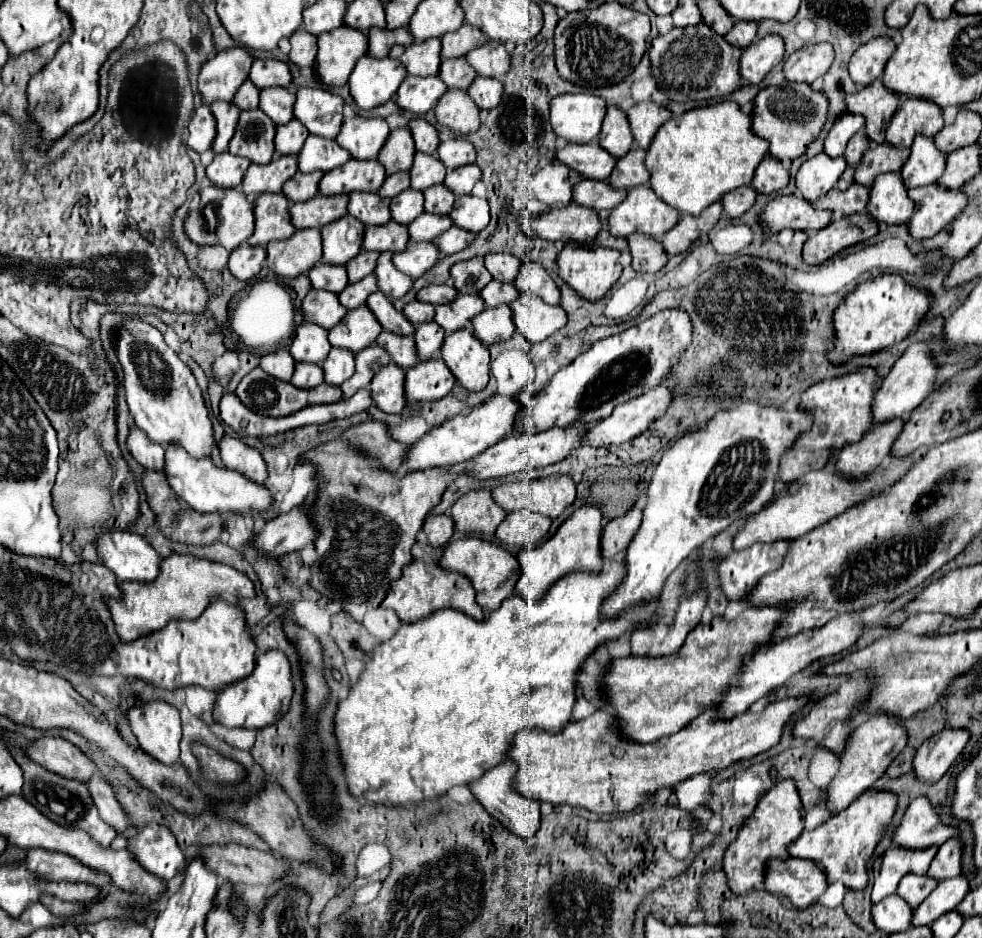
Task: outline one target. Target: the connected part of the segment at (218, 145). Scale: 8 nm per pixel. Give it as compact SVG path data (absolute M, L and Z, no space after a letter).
M214 102L210 104L210 110L216 118L216 138L212 142L212 152L220 154L228 150L228 142L234 136L240 110L234 108L234 104L230 102Z

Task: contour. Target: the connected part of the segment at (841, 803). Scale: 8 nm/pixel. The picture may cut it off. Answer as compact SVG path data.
M886 714L870 716L866 722L856 726L850 732L848 742L840 754L838 774L826 786L826 810L830 814L836 814L848 808L864 790L868 790L886 772L890 762L902 752L904 746L906 746L906 732L900 726L900 720L888 718Z

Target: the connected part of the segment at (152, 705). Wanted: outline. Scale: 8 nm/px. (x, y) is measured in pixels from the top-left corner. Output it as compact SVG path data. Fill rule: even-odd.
M154 700L142 702L128 712L130 728L138 740L138 746L166 766L178 764L180 756L180 714L174 706Z

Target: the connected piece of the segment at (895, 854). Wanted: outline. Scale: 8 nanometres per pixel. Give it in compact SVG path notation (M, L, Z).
M890 846L880 860L880 868L872 868L874 874L874 888L872 888L872 902L880 902L882 898L896 892L898 882L906 874L926 874L932 858L936 856L938 848L932 846L928 850L906 850Z

